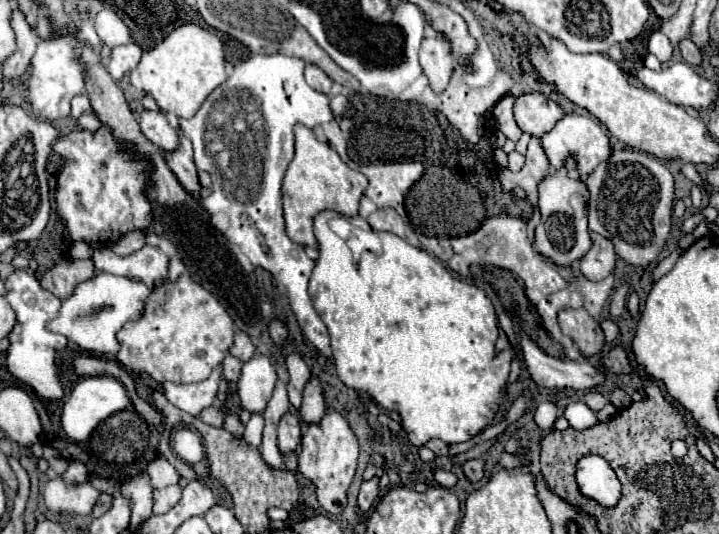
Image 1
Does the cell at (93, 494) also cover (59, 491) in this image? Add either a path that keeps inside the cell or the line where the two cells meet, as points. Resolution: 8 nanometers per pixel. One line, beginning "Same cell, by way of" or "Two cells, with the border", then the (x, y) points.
Same cell, by way of (75, 500)

